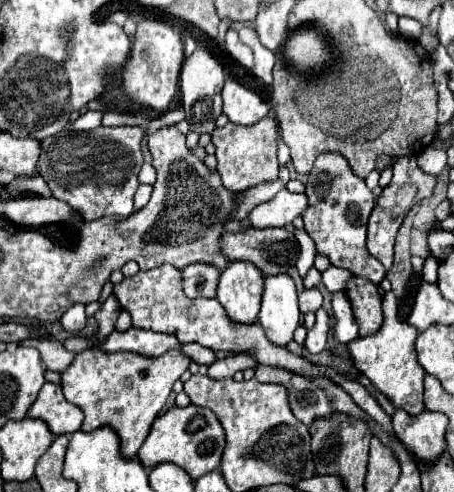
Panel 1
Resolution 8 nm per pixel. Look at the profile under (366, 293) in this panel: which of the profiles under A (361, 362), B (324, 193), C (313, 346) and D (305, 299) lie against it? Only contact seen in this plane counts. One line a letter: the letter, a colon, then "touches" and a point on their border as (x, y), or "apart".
A: touches (380, 323)
B: touches (367, 279)
C: apart
D: apart

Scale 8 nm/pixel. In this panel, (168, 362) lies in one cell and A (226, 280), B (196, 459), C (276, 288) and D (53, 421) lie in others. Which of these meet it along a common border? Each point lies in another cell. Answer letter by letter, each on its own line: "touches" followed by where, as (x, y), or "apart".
A: apart
B: touches (148, 433)
C: apart
D: touches (73, 404)

